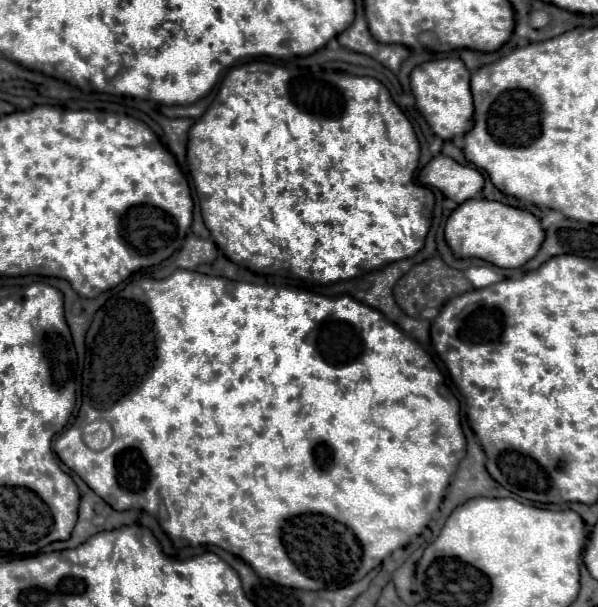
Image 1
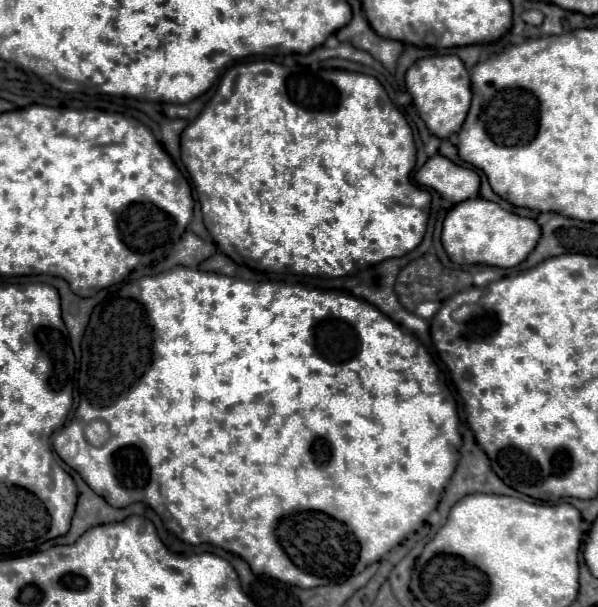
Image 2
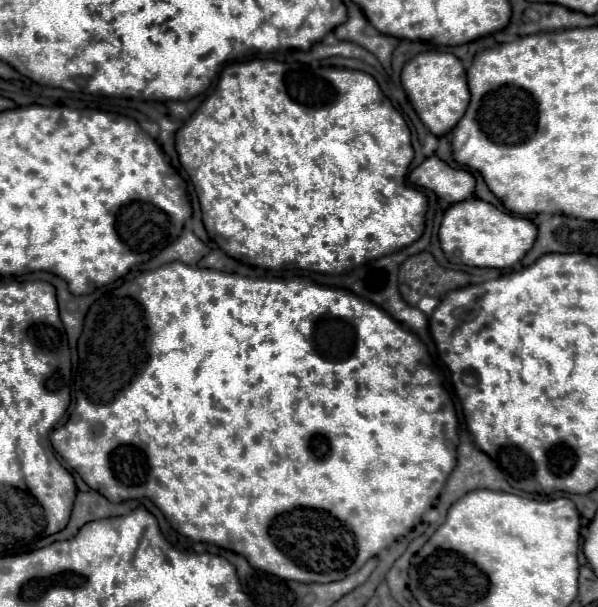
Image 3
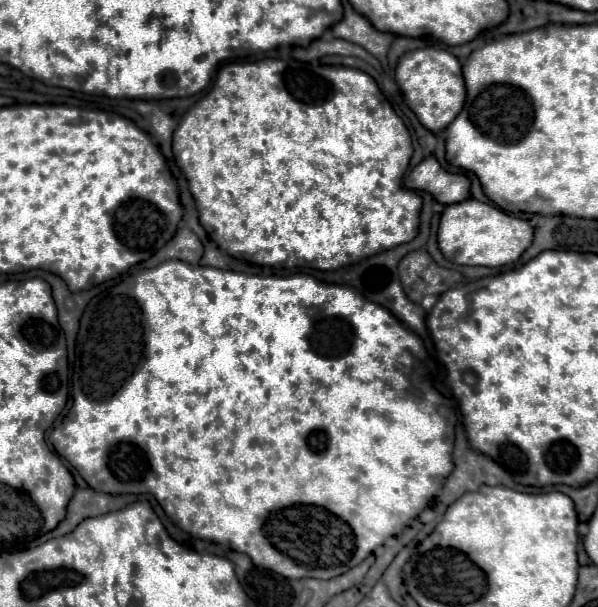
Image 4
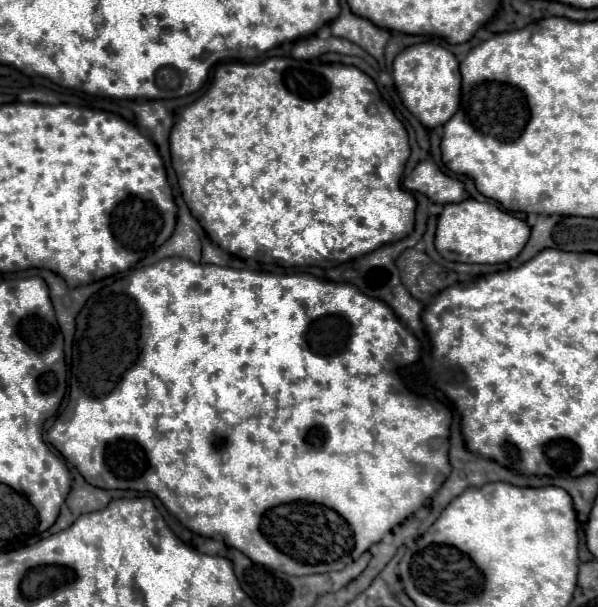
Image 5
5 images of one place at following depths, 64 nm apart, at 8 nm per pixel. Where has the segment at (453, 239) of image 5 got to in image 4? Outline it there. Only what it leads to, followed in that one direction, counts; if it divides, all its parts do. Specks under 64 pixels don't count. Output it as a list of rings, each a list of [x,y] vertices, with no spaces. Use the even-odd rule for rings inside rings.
[[[468,198],[460,204],[450,204],[442,212],[438,228],[438,248],[446,260],[468,266],[504,266],[520,258],[534,236],[532,226],[496,206]]]

